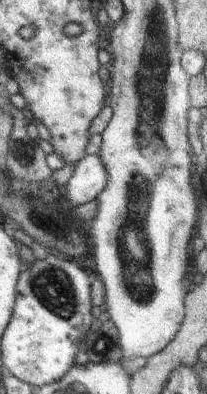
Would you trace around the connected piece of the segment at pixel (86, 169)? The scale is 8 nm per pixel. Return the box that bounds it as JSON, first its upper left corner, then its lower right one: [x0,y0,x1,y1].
[63,154,107,207]

